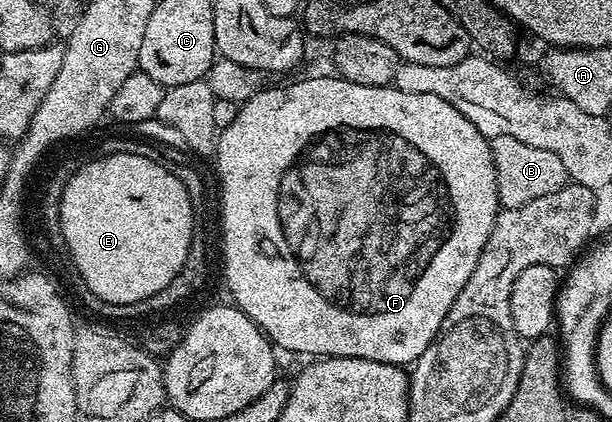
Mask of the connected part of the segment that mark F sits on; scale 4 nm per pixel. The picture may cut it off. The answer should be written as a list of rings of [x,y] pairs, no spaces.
[[[340,77],[332,78],[301,79],[298,83],[287,84],[286,87],[266,86],[259,93],[255,93],[255,97],[251,97],[247,102],[238,106],[237,116],[235,121],[231,121],[231,125],[220,128],[215,148],[215,160],[217,159],[217,175],[221,178],[221,251],[225,254],[225,281],[223,283],[233,294],[233,302],[241,308],[241,312],[252,319],[276,346],[293,351],[297,357],[309,355],[305,357],[370,359],[384,363],[412,365],[417,362],[417,358],[425,352],[427,345],[431,345],[431,341],[437,336],[437,331],[443,325],[455,297],[463,289],[463,285],[467,285],[467,277],[471,277],[479,261],[479,253],[483,253],[483,245],[487,245],[487,237],[491,237],[491,229],[495,225],[499,210],[493,148],[490,140],[486,139],[483,133],[479,133],[479,129],[475,129],[475,125],[467,117],[463,117],[463,113],[459,113],[455,105],[443,101],[443,97],[435,97],[431,93],[403,93],[392,85],[368,87]]]

